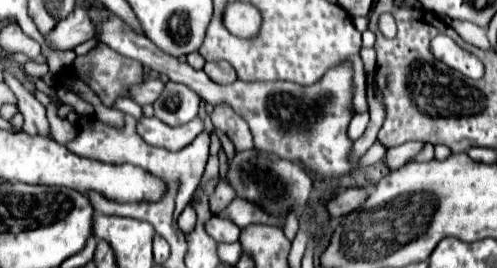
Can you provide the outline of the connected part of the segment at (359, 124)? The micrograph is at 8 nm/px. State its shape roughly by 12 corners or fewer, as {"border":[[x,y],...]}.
{"border":[[368,111],[354,115],[348,127],[350,139],[364,133]]}

